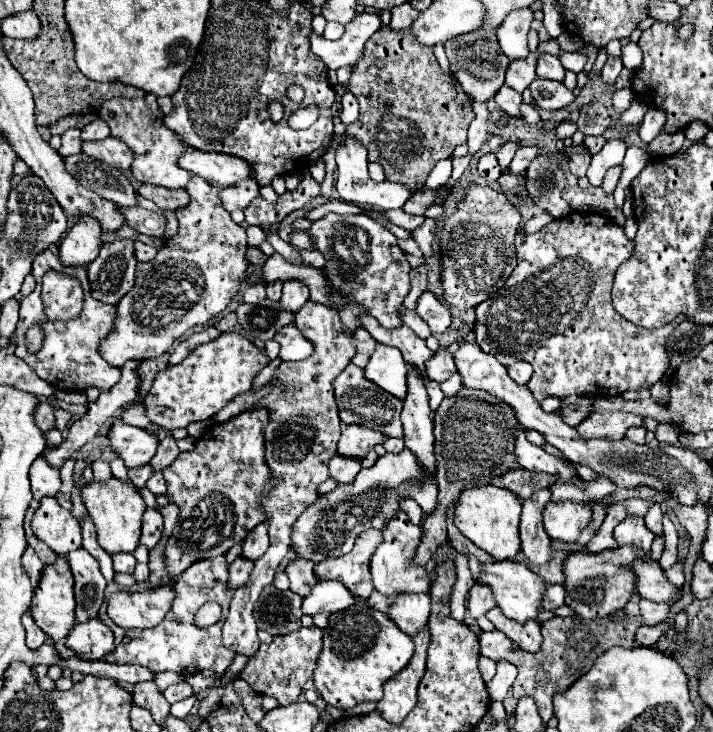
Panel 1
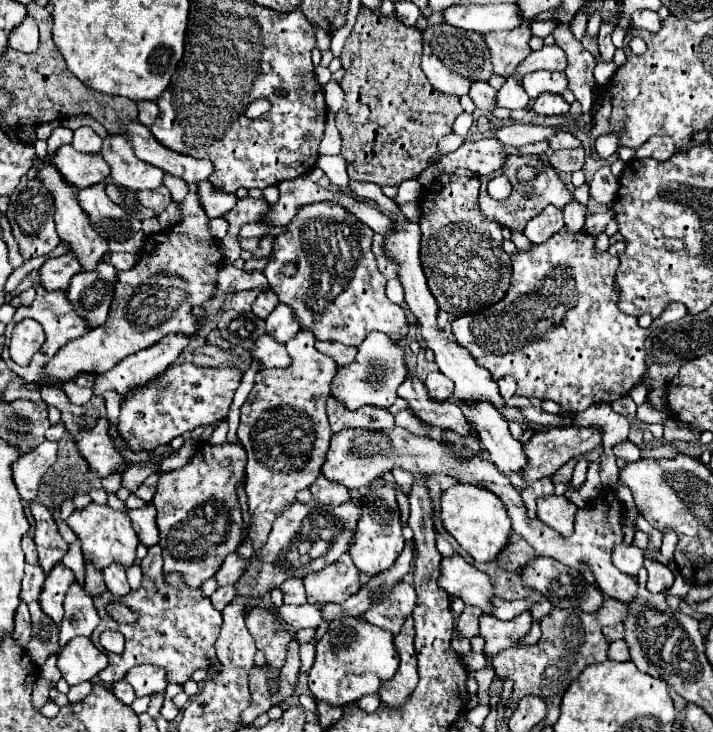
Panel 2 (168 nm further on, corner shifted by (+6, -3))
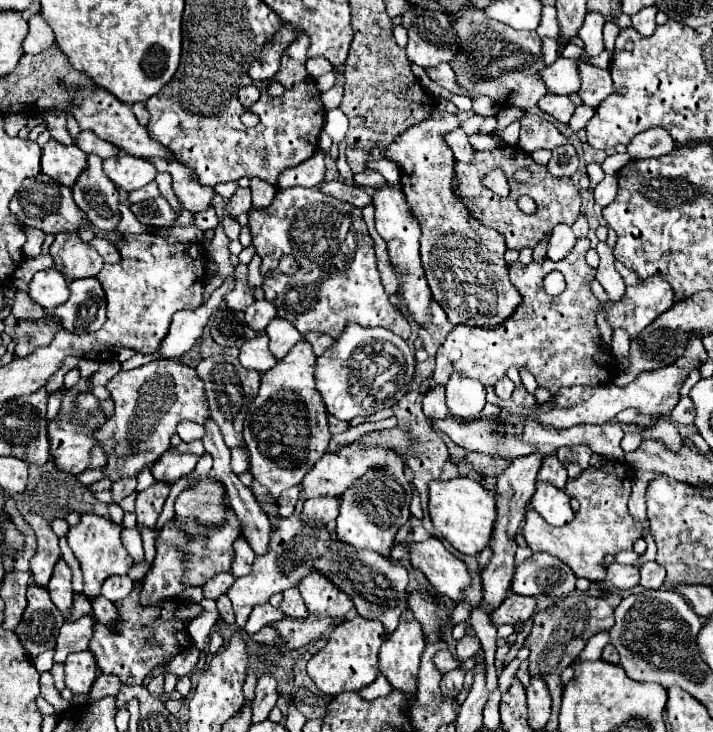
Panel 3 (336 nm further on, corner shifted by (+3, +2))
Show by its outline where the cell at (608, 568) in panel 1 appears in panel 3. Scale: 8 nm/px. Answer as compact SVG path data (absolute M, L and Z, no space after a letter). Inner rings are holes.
M534 552L526 562L518 564L512 578L512 592L522 596L564 596L574 590L576 576L558 558Z

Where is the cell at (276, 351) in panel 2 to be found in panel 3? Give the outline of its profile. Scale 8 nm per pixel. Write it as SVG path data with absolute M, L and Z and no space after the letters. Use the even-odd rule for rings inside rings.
M258 334L256 338L244 342L244 346L240 348L238 360L244 368L258 370L260 374L264 374L266 370L270 370L278 364L272 358L272 354L268 354L268 336L266 334Z

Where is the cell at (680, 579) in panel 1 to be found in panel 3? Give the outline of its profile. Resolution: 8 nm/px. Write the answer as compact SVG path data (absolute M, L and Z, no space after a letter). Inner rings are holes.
M646 562L640 568L640 586L648 588L648 590L656 590L662 588L664 582L664 568L656 562Z

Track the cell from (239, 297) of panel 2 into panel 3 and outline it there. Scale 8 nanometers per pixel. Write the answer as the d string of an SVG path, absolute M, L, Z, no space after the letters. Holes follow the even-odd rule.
M238 280L234 290L224 296L224 302L230 310L246 310L254 302L254 288L246 280Z

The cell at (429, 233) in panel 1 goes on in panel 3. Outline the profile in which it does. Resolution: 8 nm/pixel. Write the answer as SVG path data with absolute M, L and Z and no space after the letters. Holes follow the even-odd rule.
M332 180L332 182L326 182L322 188L320 188L324 194L328 196L334 196L338 200L344 200L352 206L358 206L358 208L364 208L366 204L370 204L372 196L366 194L360 186L356 184L350 184L350 182L340 182L340 180Z

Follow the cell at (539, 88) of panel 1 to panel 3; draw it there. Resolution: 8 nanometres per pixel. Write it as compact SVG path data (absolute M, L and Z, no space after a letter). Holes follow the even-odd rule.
M546 94L540 102L538 102L538 108L550 116L554 116L558 122L562 124L568 124L568 120L572 118L574 114L574 104L568 96L558 96L558 94Z

